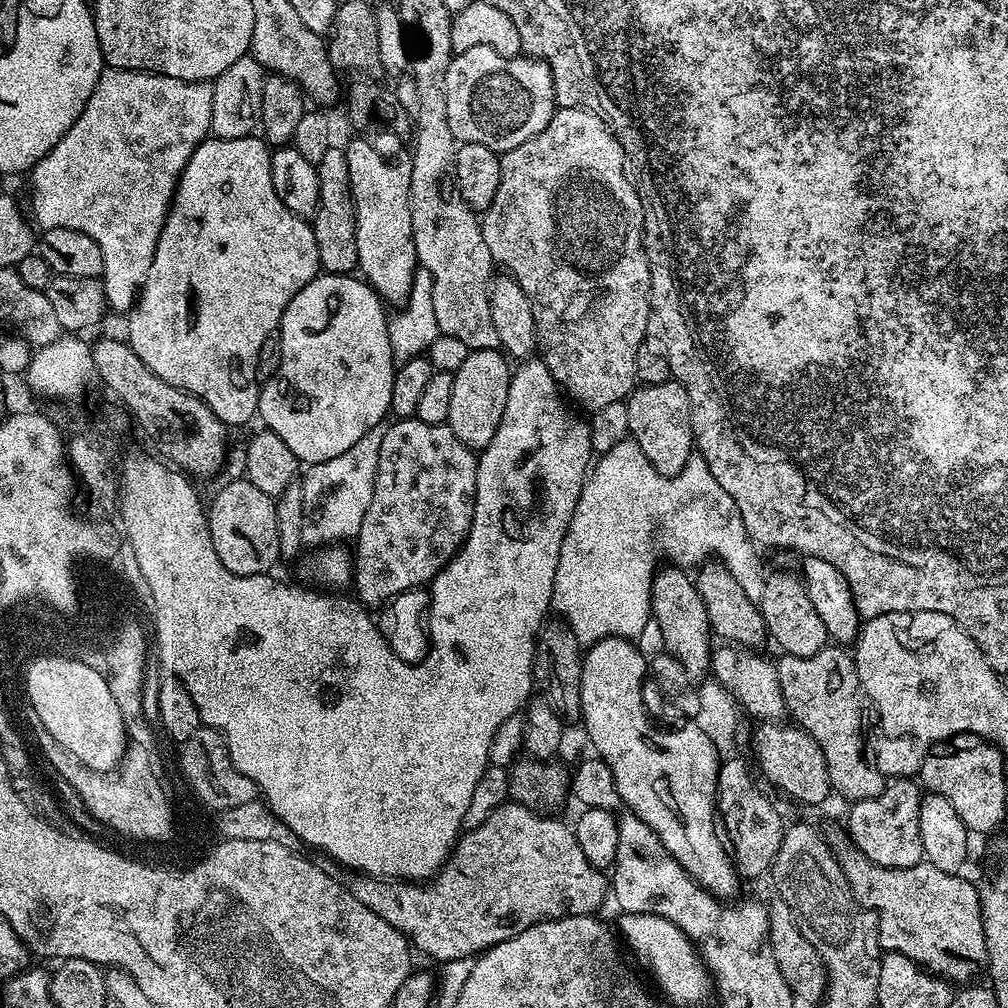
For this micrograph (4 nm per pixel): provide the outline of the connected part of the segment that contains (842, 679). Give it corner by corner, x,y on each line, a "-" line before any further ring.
826,646
818,654
813,656
789,656
787,654
781,655
779,659
775,661
776,673
778,674
778,682
780,683
780,693
784,699
787,711
792,712
791,719
798,722
799,727
803,728
805,732
809,732
814,738
814,742
818,742
818,746
822,750
822,758
826,758
826,770
828,771
828,777
832,783
832,792
835,795
845,796
848,802
855,802
858,800
865,800
866,798
874,798
878,794
882,794
884,789
886,778
880,773
880,769
876,767
875,763
864,753
864,704
866,708
866,697
864,695
864,687
860,685
860,679
856,673
856,662
851,655
848,656
843,647
840,646

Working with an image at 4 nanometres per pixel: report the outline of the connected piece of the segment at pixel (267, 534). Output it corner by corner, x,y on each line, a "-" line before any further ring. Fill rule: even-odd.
232,478
230,482
207,505
206,515
210,526
210,538
214,542
214,550
218,550
218,558
222,558
222,566
239,576
263,576
273,571
272,567
280,560
278,544
278,527
275,522
276,501
271,496
262,494
258,486
254,486
246,478

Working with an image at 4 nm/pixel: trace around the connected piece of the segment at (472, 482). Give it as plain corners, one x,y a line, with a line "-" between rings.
400,418
384,430
382,450
370,510
362,518
360,533
354,537
354,589
361,604
376,610
393,596
411,588
431,585
434,577
452,561
468,537
476,501
477,453
467,448
447,424
431,424
415,418

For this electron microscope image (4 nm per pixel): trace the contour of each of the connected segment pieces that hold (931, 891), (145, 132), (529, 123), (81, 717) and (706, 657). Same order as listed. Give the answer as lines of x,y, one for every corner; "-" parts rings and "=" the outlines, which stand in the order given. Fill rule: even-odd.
843,827
832,828
826,832
828,847
836,856
838,866
842,866
842,874
846,874
846,882
861,908
875,912
876,922
880,929
880,947
884,952
897,952
910,958
921,969
927,970
933,976
947,980
953,985
960,986
971,981
976,971
981,971
987,961
986,938
982,926
982,910
980,909
980,888
970,881
963,880
963,875
938,870
938,866
921,862
905,868
887,868
878,866
862,854
855,844
848,839
=
105,67
100,73
98,82
94,86
94,94
86,102
82,114
66,130
58,143
52,147
47,154
39,160
30,170
32,176
32,212
31,219
37,229
49,232
55,228
65,228
66,230
78,230
94,242
98,242
98,248
102,250
102,262
104,270
102,273
102,283
104,285
104,303
109,309
112,308
121,314
132,311
141,288
144,287
146,274
150,274
150,262
154,262
154,250
158,246
158,238
162,234
164,220
168,216
168,209
172,207
172,197
176,195
176,183
184,172
184,167
194,154
197,146
202,141
209,139
212,130
212,84
199,80
179,80
169,76
160,76
157,72
141,72
135,68
109,68
=
474,46
471,50
455,53
450,70
446,70
446,118
450,118
450,130
460,144
486,146
498,154
509,152
514,146
522,146
522,142
534,138
534,134
546,130
557,111
552,71
543,60
524,54
509,58
490,50
490,46
=
40,654
35,658
37,660
27,661
23,673
35,719
40,720
44,729
54,734
78,762
86,762
86,766
99,772
110,772
118,767
130,741
122,722
122,710
118,710
118,702
114,702
106,678
83,659
71,655
=
664,566
657,571
652,580
652,616
654,628
660,631
660,640
664,643
663,651
667,655
678,658
686,670
686,674
693,678
707,677
712,667
714,651
714,633
708,625
708,615
703,598
698,594
696,581
688,576
683,567

